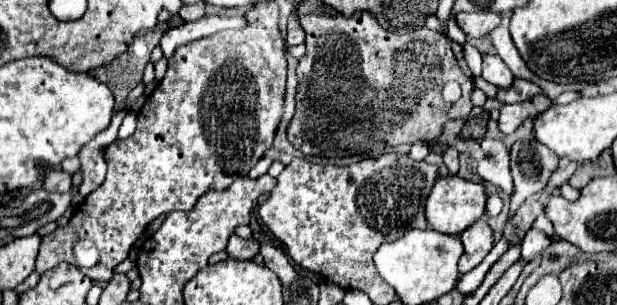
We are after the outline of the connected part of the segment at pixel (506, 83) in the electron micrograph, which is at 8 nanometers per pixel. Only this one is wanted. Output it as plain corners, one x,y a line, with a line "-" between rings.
485,55
483,57
483,79
497,89
509,89
513,83
511,71
505,67
505,63
497,55

